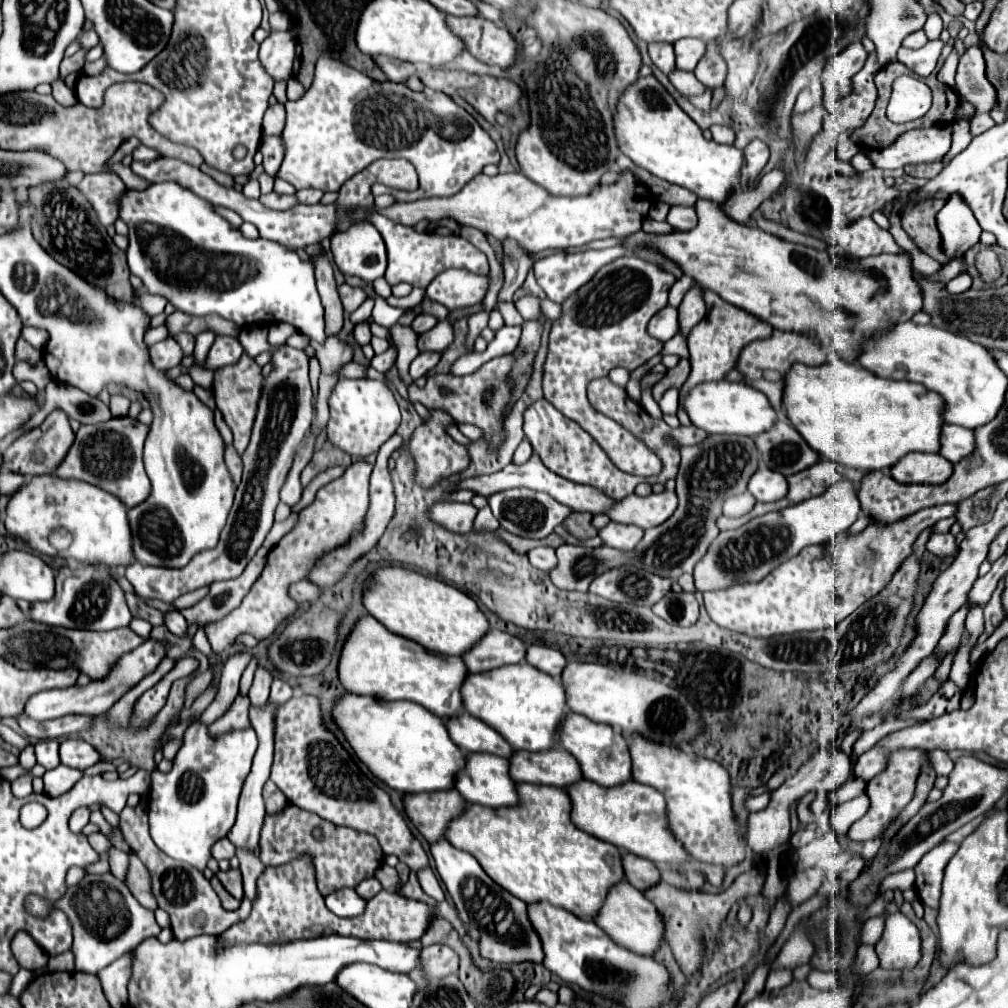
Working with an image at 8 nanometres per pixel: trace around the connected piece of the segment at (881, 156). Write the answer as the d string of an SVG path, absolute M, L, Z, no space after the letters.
M934 125L930 129L912 129L900 135L890 147L866 151L874 167L900 169L908 163L932 163L950 151L952 125Z

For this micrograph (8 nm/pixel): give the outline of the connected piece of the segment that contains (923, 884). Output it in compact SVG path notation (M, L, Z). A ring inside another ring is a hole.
M942 841L938 847L934 847L930 853L922 857L922 861L914 867L916 873L916 895L918 899L928 907L938 907L940 903L940 887L944 879L944 867L952 859L952 855L958 851L956 843Z

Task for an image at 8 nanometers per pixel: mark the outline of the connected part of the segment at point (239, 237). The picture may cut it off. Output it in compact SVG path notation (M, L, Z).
M170 181L154 183L144 191L126 189L122 203L118 203L118 213L118 217L130 229L130 245L126 251L130 273L144 281L148 293L166 297L178 311L188 315L204 317L216 313L228 321L234 321L238 327L254 323L272 325L284 321L318 343L326 339L324 309L316 291L314 263L302 261L296 251L268 239L246 239L238 229L230 227L226 219L214 213L214 207L208 201Z

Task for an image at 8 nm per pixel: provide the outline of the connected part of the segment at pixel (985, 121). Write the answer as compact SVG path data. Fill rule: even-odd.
M978 45L966 49L960 57L958 73L956 73L956 93L962 101L968 101L975 107L975 116L970 123L970 132L973 137L988 131L994 121L990 119L990 111L996 107L996 93L984 73L984 57Z

